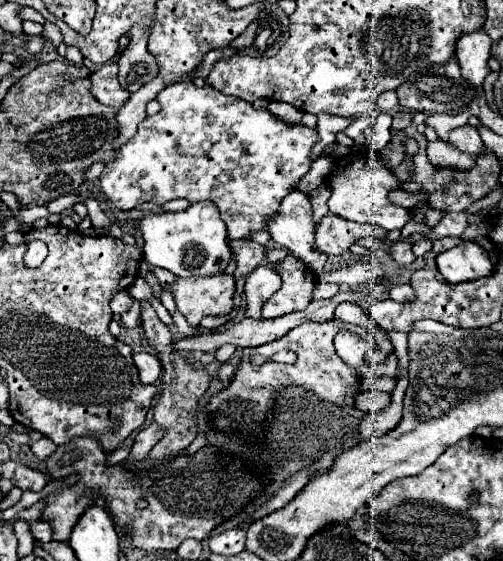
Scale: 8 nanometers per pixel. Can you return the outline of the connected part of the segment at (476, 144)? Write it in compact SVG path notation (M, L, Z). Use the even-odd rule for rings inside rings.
M469 124L451 130L451 132L449 132L449 142L451 142L453 146L457 146L462 152L468 154L473 154L473 148L485 148L485 146L483 146L483 140L481 140L481 136L479 136L479 132L477 132L477 128L473 128L473 126L469 126Z

